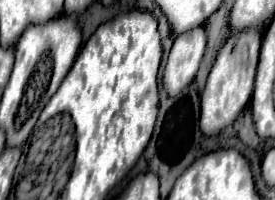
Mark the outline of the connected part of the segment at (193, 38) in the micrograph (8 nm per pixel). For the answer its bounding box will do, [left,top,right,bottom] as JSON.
[163,27,205,97]

